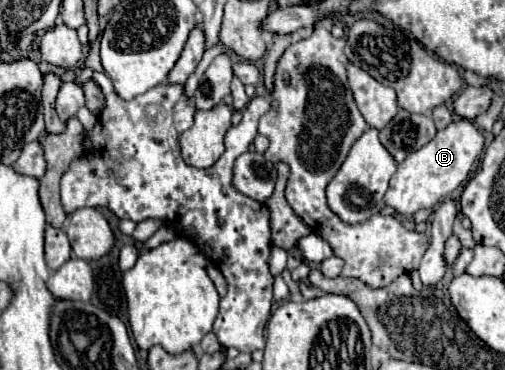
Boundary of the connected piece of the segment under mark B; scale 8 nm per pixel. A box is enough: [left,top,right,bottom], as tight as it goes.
[385,119,483,217]

